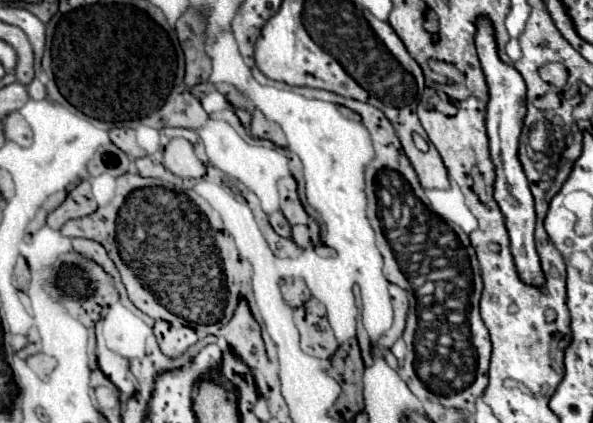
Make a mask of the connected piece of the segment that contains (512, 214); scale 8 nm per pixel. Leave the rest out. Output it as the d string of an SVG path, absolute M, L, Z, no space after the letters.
M486 18L478 20L476 48L478 48L478 58L480 58L482 70L486 74L488 88L490 88L490 102L488 102L488 110L486 110L486 130L488 130L488 138L490 138L492 162L496 166L494 198L506 216L506 226L508 226L508 234L510 234L510 248L512 248L512 256L514 256L514 262L518 266L518 272L520 272L520 278L528 284L542 286L544 274L542 274L540 260L538 260L536 248L534 248L534 222L536 222L534 200L532 200L524 170L520 166L520 160L516 156L520 130L522 130L522 122L524 122L524 114L526 114L526 84L524 84L524 80L516 68L506 66L498 58L494 30Z

